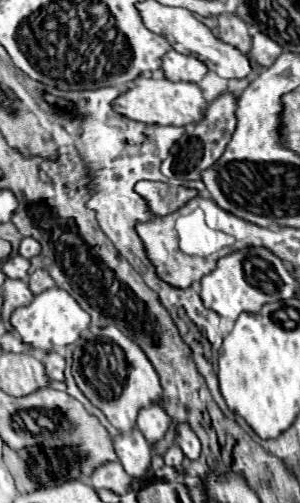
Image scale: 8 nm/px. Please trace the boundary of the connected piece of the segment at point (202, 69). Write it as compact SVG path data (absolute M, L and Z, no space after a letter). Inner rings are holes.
M174 49L166 51L160 69L168 81L192 81L198 83L206 75L206 65L190 55L182 55Z

